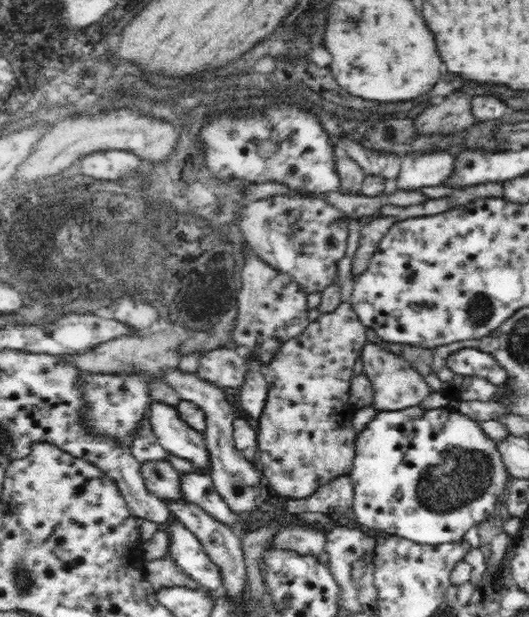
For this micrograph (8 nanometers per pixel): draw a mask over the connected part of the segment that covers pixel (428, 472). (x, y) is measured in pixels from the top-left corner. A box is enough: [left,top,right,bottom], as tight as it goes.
[350,407,508,545]

